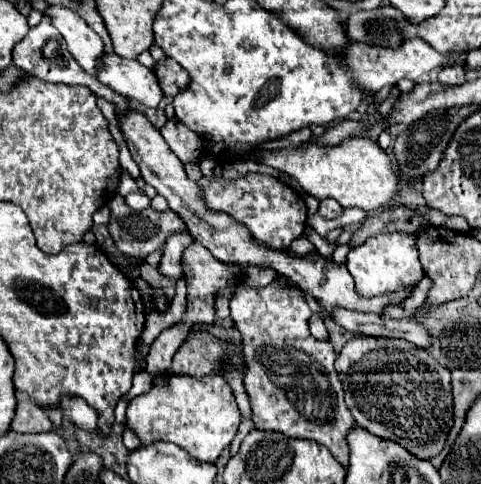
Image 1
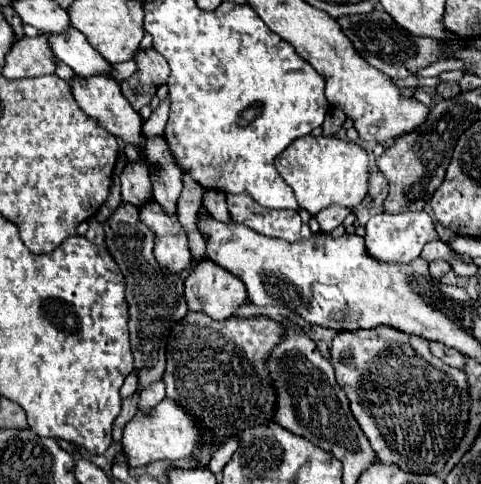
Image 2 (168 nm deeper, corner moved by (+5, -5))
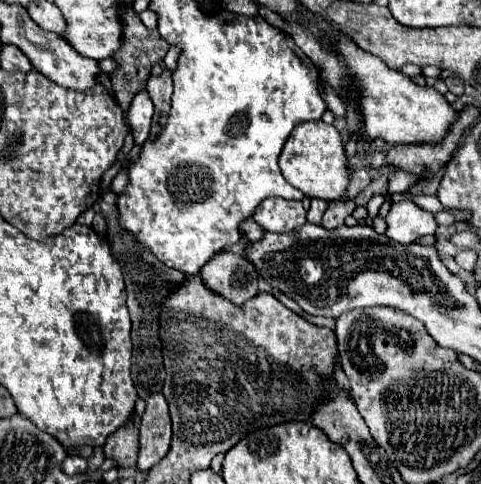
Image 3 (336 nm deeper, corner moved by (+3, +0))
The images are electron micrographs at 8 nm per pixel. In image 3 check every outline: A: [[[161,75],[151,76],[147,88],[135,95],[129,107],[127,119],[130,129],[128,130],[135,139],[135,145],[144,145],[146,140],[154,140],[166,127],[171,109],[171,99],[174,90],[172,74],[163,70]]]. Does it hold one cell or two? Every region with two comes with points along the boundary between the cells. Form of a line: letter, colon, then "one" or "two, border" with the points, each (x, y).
A: two, border (146, 89), (154, 106), (154, 113), (147, 135), (148, 139)

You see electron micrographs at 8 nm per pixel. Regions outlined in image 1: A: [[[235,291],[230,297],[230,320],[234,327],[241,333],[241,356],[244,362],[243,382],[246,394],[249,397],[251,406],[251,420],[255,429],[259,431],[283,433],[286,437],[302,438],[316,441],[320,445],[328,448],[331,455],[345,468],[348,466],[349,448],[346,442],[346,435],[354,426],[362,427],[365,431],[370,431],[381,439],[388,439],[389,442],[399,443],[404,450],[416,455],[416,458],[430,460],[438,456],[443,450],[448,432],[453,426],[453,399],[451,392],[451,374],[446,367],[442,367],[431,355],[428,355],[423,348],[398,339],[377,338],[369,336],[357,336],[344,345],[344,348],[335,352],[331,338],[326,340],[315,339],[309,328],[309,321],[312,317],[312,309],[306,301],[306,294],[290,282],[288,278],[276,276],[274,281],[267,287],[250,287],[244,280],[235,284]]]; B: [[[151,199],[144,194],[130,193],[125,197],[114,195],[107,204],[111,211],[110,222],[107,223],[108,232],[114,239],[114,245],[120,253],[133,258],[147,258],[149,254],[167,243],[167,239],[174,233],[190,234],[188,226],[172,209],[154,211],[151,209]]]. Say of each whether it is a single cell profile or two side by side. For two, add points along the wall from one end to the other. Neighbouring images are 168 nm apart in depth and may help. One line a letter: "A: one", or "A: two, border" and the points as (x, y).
A: two, border (337, 354), (334, 361), (334, 370), (337, 373), (343, 390), (344, 403), (356, 424)
B: two, border (124, 197), (123, 200), (133, 209), (150, 208)

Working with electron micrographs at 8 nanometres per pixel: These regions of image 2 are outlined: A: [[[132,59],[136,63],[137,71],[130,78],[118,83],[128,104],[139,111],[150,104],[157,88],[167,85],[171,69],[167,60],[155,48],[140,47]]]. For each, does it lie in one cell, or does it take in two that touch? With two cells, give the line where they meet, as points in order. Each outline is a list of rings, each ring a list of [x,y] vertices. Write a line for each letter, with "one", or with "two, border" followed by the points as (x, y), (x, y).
A: one

